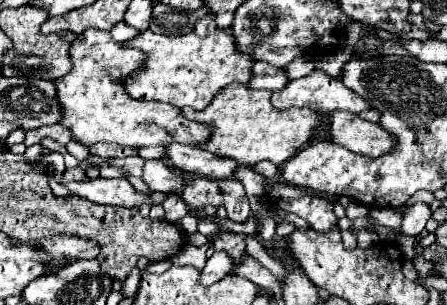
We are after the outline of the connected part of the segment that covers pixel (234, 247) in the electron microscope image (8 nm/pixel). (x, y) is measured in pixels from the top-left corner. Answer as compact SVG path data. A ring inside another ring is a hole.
M219 231L213 237L213 247L215 247L215 251L225 251L233 259L233 267L239 267L243 251L245 251L245 237L241 233Z

